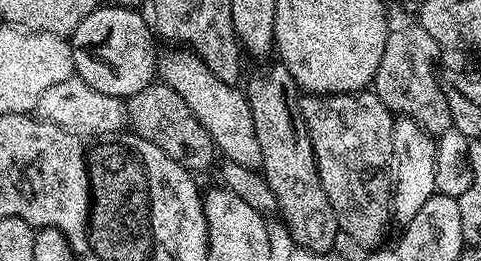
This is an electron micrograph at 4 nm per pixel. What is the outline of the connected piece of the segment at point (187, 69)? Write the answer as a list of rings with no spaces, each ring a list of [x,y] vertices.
[[[172,49],[169,55],[159,56],[158,75],[167,87],[182,97],[182,101],[186,101],[186,105],[190,105],[194,117],[206,125],[206,133],[210,133],[216,142],[217,152],[227,162],[259,168],[262,149],[258,149],[258,137],[254,133],[254,117],[250,113],[247,94],[239,86],[224,83],[195,53],[185,53],[180,49]]]

